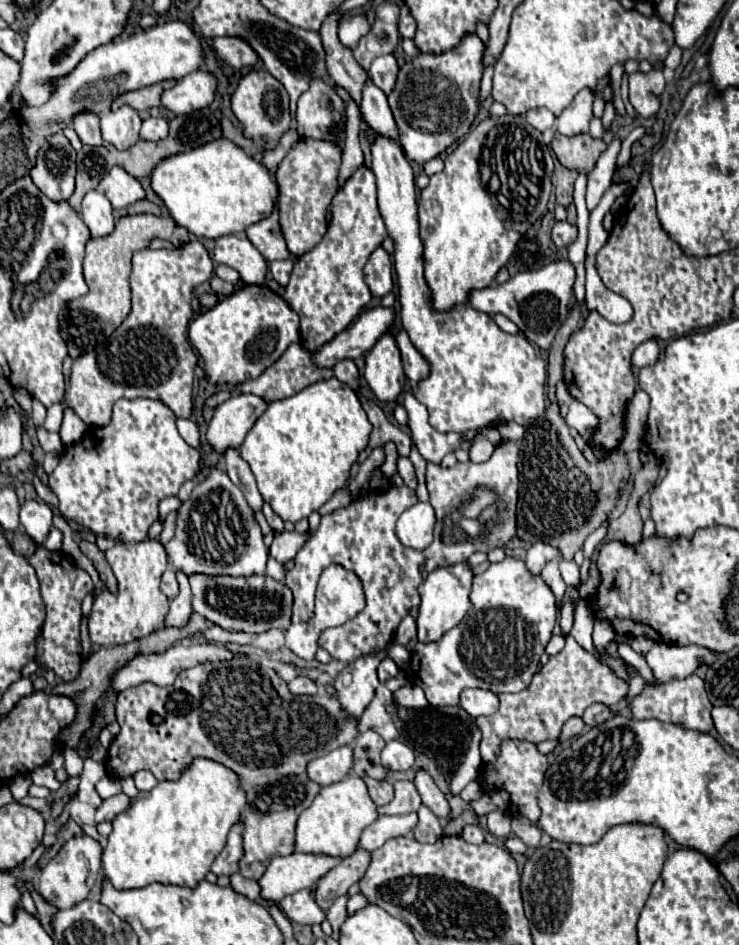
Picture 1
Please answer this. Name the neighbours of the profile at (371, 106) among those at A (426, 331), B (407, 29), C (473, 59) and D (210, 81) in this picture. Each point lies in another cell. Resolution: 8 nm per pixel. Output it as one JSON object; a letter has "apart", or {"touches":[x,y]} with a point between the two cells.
{"A":{"touches":[390,138]},"B":"apart","C":{"touches":[394,118]},"D":"apart"}

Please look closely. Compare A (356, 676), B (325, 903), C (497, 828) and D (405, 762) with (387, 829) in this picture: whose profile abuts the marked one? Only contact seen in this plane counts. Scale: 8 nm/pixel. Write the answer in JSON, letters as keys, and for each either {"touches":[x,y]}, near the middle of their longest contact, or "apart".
{"A":"apart","B":{"touches":[363,849]},"C":"apart","D":"apart"}

